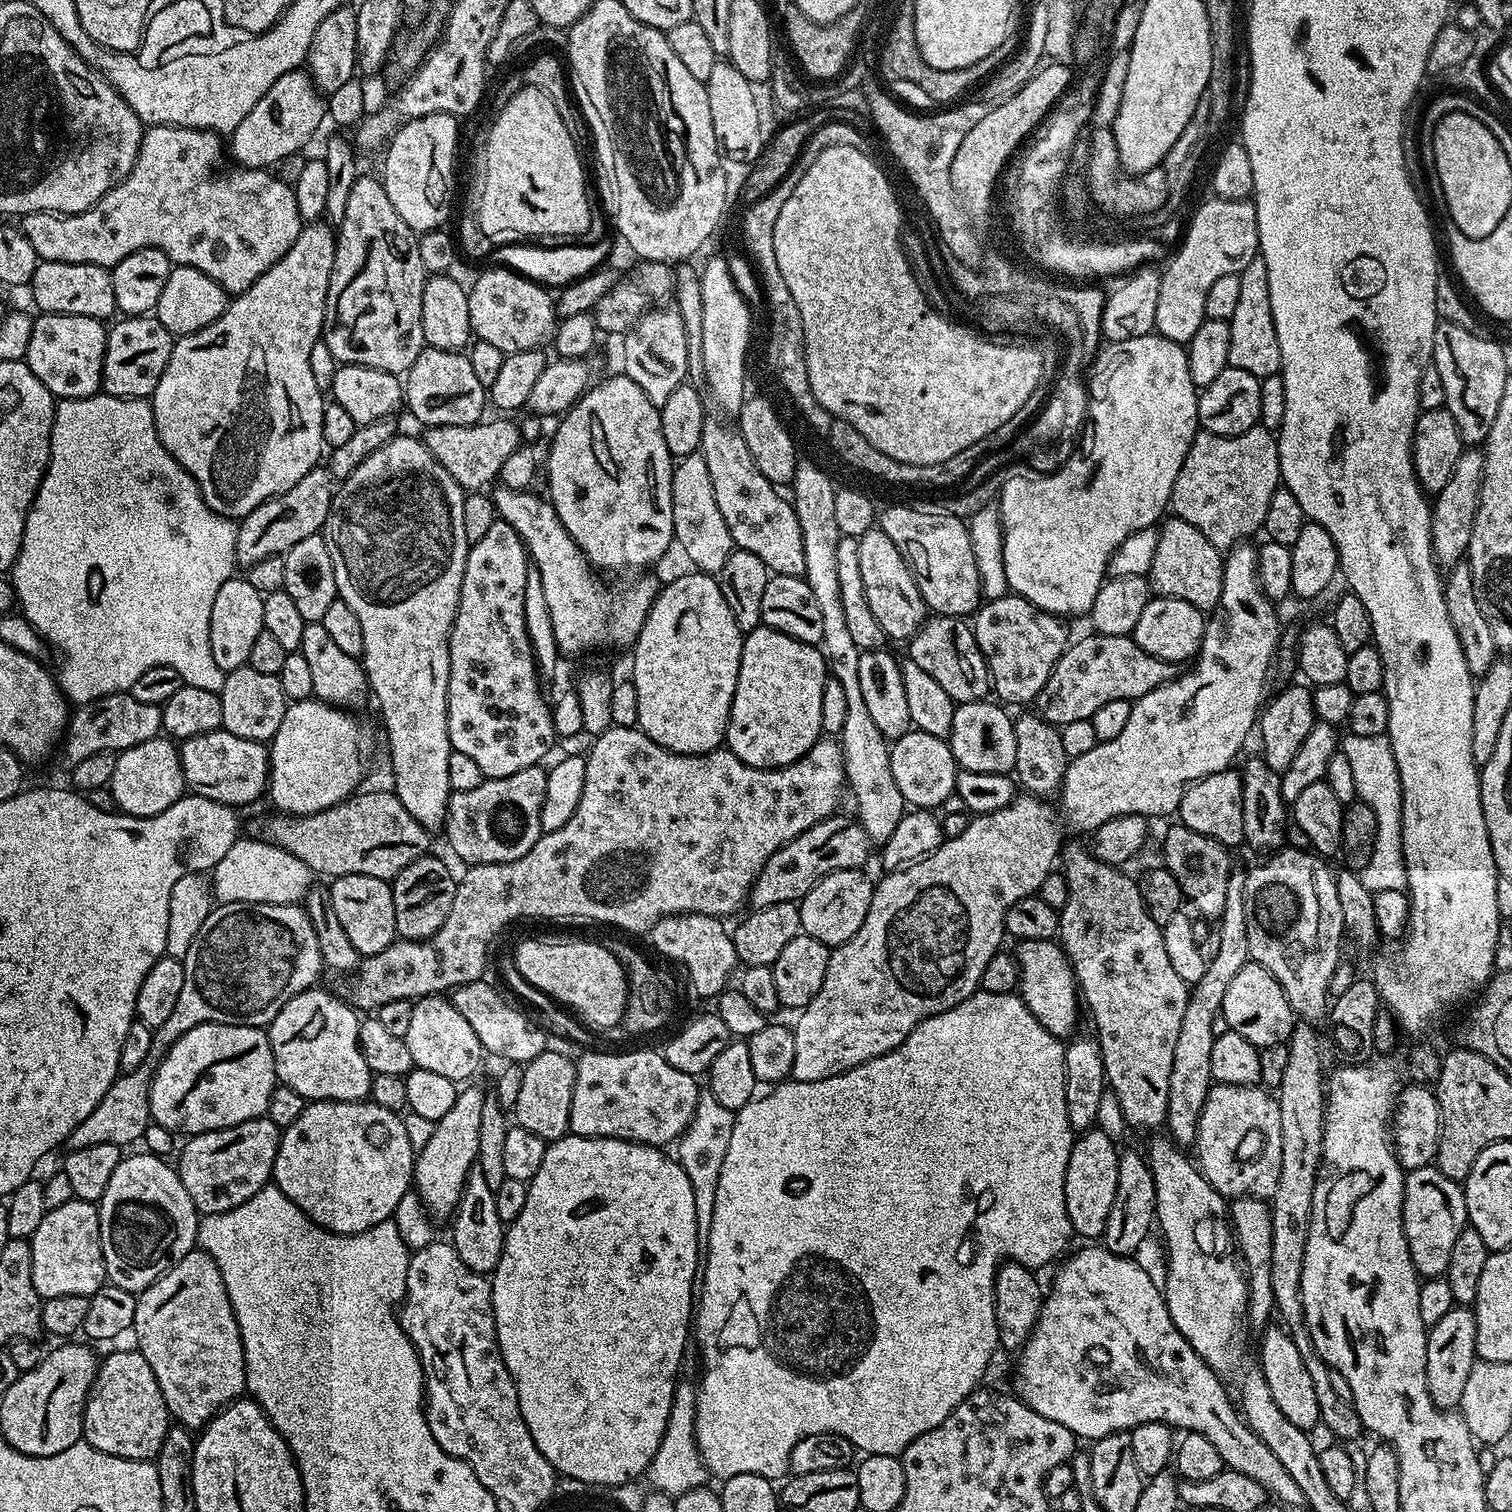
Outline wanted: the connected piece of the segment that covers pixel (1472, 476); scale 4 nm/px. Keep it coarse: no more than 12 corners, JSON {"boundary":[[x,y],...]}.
{"boundary":[[1463,449],[1432,505],[1432,557],[1467,557],[1484,454]]}

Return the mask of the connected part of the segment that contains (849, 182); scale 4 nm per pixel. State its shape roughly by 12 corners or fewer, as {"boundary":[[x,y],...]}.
{"boundary":[[864,148],[774,222],[814,399],[945,464],[1041,385],[925,308]]}

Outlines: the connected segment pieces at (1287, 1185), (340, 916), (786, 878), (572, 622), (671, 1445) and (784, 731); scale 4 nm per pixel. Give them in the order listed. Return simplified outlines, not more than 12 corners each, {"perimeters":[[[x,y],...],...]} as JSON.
{"perimeters":[[[1311,1023],[1286,1043],[1282,1170],[1272,1209],[1274,1312],[1314,1382],[1321,1425],[1357,1441],[1302,1306],[1324,1159],[1326,1071]],[[331,881],[332,914],[361,957],[397,939],[389,881]],[[833,814],[786,842],[752,884],[753,909],[801,901],[874,848]],[[491,489],[542,574],[561,657],[631,649],[656,600],[597,573],[532,490]],[[677,1379],[646,1480],[675,1498],[705,1487],[695,1379]],[[747,633],[726,746],[781,768],[822,736],[817,645]]]}

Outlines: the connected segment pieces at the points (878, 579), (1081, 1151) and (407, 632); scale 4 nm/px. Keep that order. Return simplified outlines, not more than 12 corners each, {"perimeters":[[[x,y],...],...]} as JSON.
{"perimeters":[[[878,526],[858,537],[870,614],[889,641],[919,632],[925,606]],[[1079,1133],[1066,1162],[1073,1233],[1103,1237],[1118,1190],[1117,1141]],[[397,434],[322,529],[396,797],[448,816],[466,492]]]}

